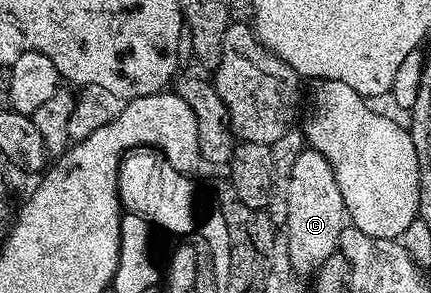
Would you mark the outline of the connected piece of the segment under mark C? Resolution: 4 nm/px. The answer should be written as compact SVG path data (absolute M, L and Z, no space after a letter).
M306 147L305 152L299 154L291 170L291 182L283 191L289 196L290 215L286 228L292 229L293 233L293 263L301 271L310 269L316 273L320 264L338 251L341 231L347 226L343 194L339 194L339 182L335 182L331 162L323 154Z

